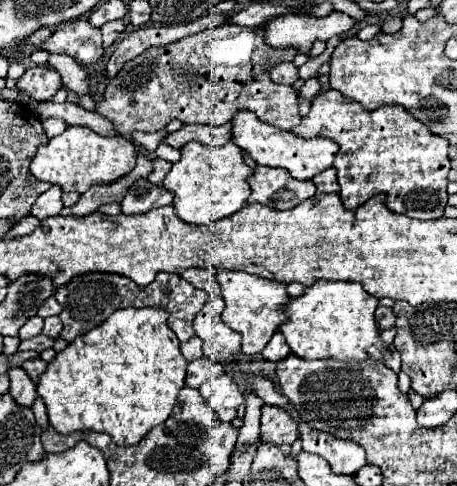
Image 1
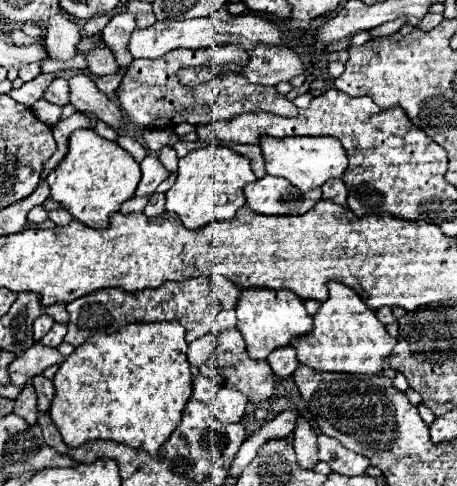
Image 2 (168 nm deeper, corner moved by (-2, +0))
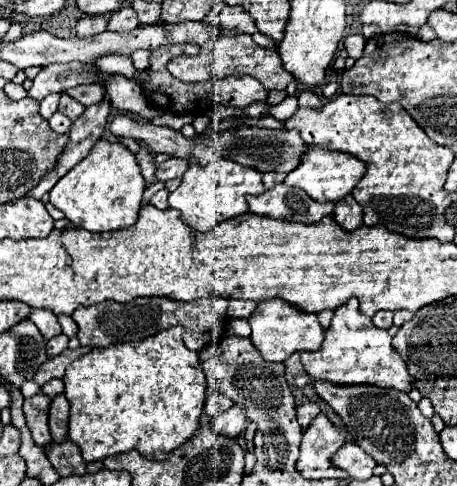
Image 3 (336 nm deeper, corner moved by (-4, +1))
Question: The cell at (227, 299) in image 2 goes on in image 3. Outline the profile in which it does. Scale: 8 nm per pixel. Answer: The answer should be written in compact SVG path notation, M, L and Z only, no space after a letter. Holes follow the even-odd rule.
M226 299L228 301L228 317L250 317L256 309L256 303L244 299Z

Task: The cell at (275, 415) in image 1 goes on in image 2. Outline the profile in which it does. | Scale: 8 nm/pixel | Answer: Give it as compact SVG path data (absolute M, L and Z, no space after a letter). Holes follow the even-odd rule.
M306 418L298 420L298 428L294 430L292 444L298 456L298 466L304 470L312 470L320 462L316 438L318 438L318 432L314 430L314 426Z

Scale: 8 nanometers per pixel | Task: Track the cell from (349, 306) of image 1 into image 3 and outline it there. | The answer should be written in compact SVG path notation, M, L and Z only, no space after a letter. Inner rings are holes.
M350 297L334 311L322 347L312 353L302 351L302 365L312 379L332 381L336 385L370 383L380 387L392 387L398 391L412 389L412 377L400 353L392 347L392 337L384 329L378 329L370 317L360 313L356 297Z

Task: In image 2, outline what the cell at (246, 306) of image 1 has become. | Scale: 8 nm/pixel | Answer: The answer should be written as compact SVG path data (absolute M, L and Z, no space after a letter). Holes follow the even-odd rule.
M242 292L242 304L236 308L238 330L246 340L248 356L254 360L266 360L270 352L290 346L290 340L312 332L312 318L306 314L304 302L294 292Z

